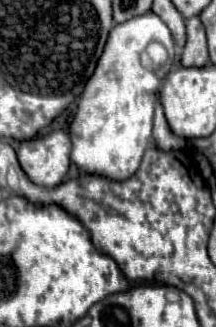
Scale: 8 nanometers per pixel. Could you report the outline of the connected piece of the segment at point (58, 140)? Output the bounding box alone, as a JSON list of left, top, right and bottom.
[17,131,71,187]

